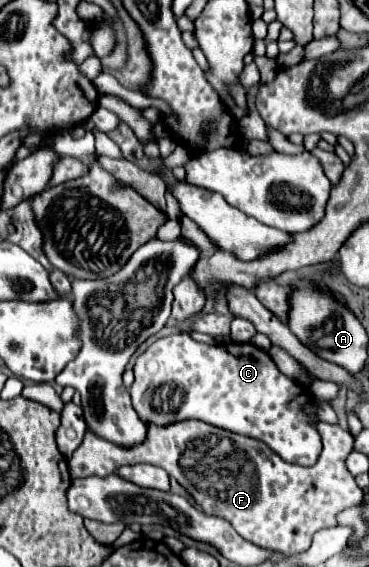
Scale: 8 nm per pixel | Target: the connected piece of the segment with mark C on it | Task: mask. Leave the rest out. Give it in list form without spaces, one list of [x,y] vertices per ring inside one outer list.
[[[173,333],[157,339],[137,357],[131,399],[137,415],[145,423],[169,425],[183,419],[199,419],[231,433],[241,433],[267,443],[281,459],[297,465],[313,465],[321,455],[321,435],[315,429],[317,415],[305,413],[305,405],[313,401],[307,385],[283,375],[267,351],[253,343],[197,343],[187,333]]]

